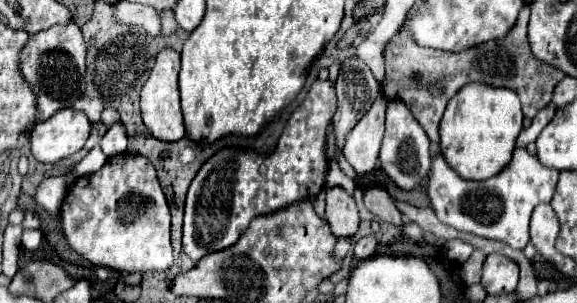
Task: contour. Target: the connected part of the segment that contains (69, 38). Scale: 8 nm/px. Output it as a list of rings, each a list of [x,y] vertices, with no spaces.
[[[70,21],[66,25],[54,25],[44,29],[36,35],[30,35],[28,43],[24,45],[18,61],[18,71],[36,97],[36,111],[38,121],[46,121],[56,111],[72,107],[78,97],[84,95],[84,59],[86,59],[86,45],[80,33],[80,27]]]

